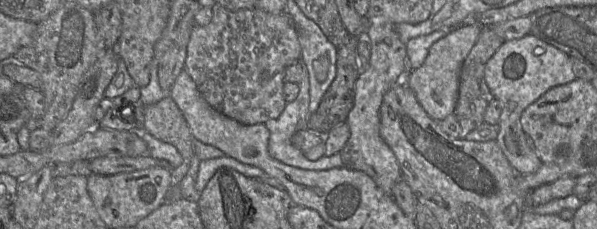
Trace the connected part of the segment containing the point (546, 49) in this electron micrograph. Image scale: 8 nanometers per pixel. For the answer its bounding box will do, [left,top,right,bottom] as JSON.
[484,34,576,174]

